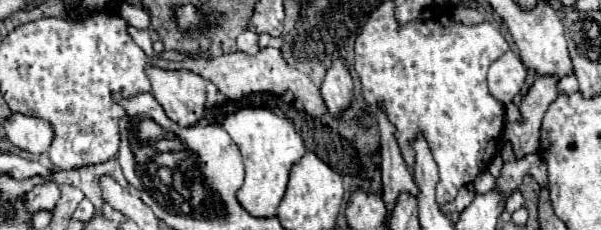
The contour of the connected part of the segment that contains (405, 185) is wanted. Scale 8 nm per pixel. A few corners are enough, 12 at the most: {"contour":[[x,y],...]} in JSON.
{"contour":[[376,111],[382,149],[384,201],[402,191],[418,195],[396,141],[396,127]]}

